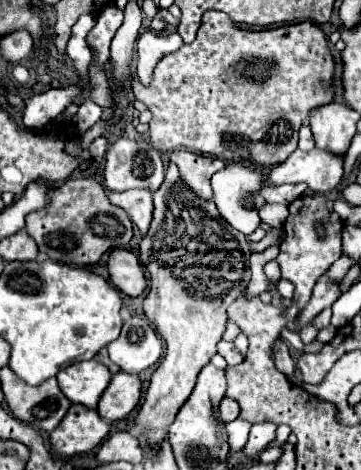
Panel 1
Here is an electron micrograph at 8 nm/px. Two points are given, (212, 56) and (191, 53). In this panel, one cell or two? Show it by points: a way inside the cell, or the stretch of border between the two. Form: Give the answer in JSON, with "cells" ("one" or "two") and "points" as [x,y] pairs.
{"cells":"one","points":[[198,73]]}

